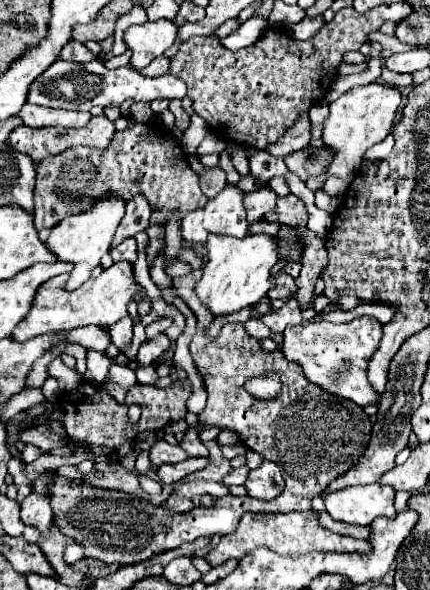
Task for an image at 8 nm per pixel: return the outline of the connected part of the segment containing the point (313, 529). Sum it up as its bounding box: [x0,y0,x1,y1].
[206,511,372,567]

